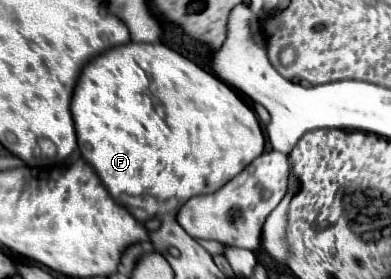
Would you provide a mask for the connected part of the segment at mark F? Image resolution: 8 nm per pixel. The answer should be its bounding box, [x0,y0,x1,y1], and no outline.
[70,42,264,202]

